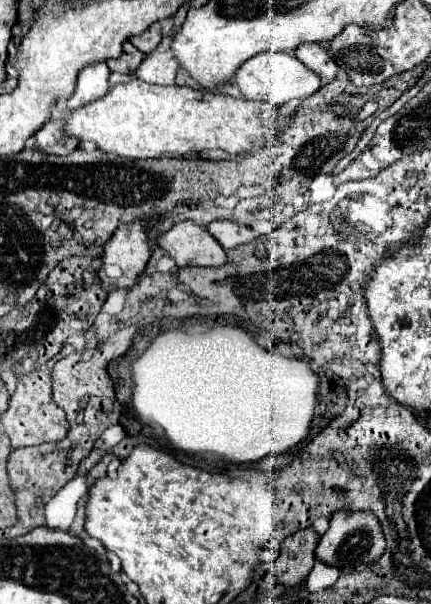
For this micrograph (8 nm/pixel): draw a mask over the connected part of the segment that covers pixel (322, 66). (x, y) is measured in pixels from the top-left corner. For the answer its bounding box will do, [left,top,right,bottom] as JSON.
[294,42,340,82]

